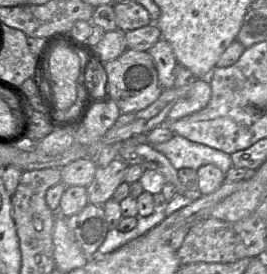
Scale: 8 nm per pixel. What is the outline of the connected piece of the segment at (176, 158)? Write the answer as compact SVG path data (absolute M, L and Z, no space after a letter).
M174 135L167 142L152 144L152 147L165 155L176 170L197 170L203 165L212 164L225 174L233 166L231 154L192 142L180 135Z

